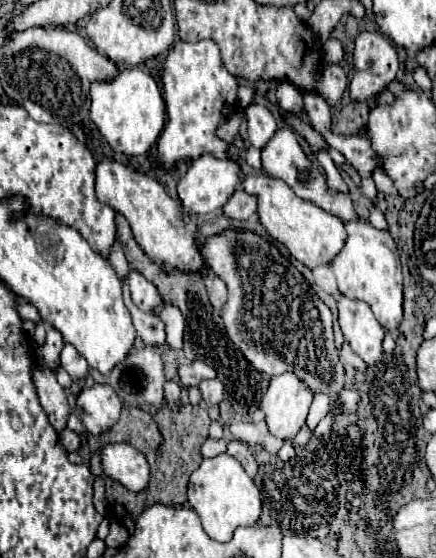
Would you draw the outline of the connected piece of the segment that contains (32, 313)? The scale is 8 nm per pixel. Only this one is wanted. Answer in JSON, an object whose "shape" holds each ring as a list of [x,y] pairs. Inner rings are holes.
{"shape":[[[21,300],[21,306],[17,306],[17,312],[21,314],[23,320],[33,320],[35,324],[43,322],[43,318],[39,316],[39,310],[31,302],[27,302],[27,300]]]}

